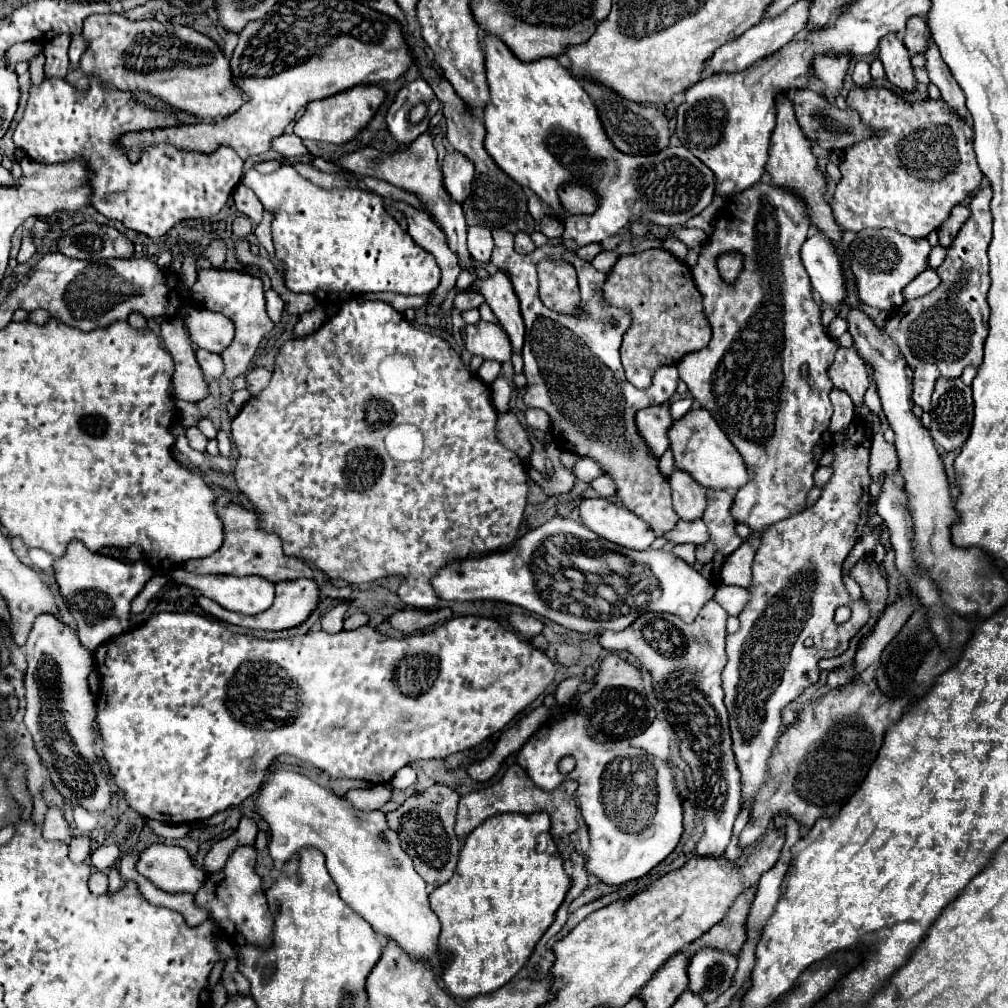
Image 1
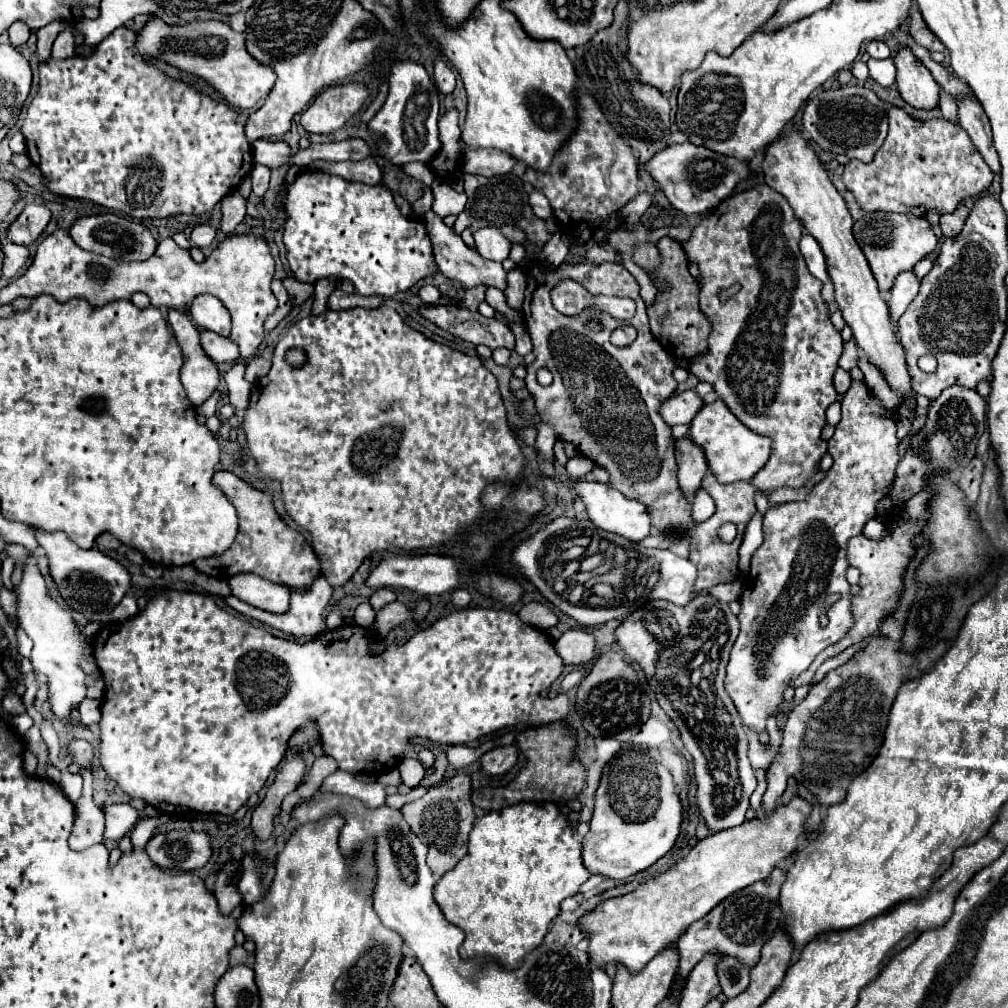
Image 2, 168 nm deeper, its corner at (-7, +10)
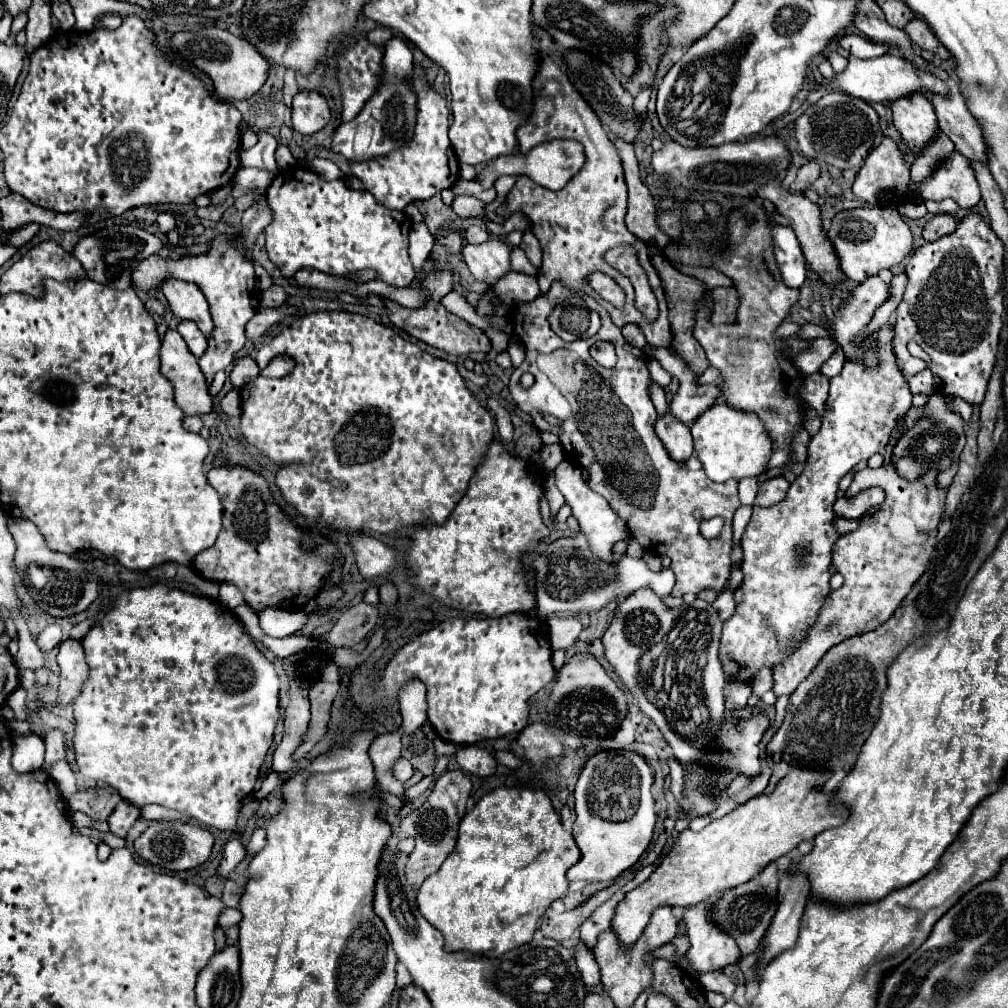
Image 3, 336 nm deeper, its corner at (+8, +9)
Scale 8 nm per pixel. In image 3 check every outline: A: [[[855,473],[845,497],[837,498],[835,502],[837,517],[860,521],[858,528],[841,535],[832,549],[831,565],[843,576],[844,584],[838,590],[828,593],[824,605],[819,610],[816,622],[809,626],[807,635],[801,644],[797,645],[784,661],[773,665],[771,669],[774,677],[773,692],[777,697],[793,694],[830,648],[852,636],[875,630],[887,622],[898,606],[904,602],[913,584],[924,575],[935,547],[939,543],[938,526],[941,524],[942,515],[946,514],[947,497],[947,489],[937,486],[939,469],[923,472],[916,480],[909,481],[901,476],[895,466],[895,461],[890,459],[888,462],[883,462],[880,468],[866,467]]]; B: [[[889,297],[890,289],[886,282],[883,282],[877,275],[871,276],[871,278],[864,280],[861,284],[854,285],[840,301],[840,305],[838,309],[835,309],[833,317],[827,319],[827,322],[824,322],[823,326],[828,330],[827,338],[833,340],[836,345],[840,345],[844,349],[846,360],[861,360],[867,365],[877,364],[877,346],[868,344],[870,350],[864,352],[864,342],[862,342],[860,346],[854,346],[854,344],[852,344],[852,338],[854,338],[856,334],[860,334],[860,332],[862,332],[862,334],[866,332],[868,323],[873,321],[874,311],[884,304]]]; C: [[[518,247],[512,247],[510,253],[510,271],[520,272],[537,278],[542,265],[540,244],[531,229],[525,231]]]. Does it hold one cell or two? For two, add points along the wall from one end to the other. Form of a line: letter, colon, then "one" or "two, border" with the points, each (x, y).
A: two, border (845, 497), (855, 496), (870, 487), (878, 487), (883, 492), (883, 499), (859, 518)
B: one
C: two, border (518, 247), (525, 253), (531, 264), (538, 269)

